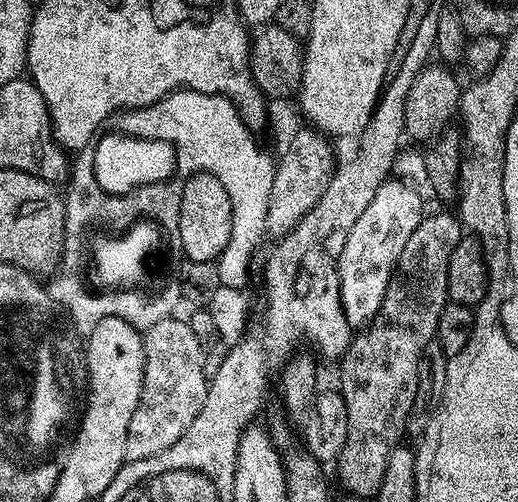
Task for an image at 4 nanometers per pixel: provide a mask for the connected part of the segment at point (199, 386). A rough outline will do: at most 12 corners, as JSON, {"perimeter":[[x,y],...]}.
{"perimeter":[[194,327],[145,332],[128,461],[185,434],[209,383]]}

